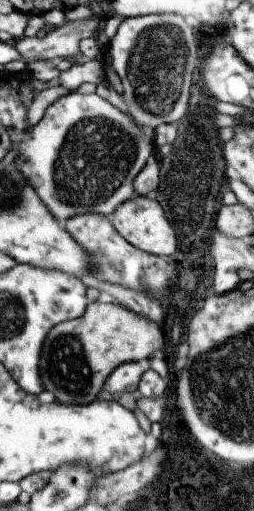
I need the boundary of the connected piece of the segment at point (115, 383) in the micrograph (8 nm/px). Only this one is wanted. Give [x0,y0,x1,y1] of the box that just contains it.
[102,360,150,395]

